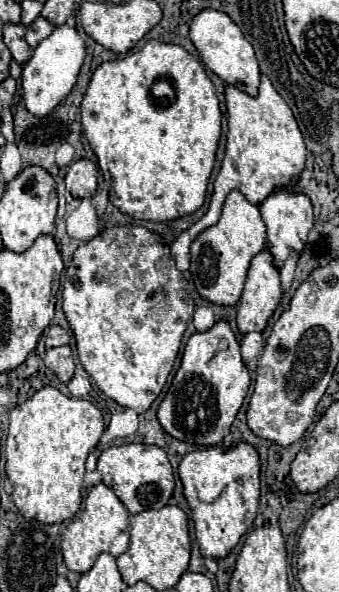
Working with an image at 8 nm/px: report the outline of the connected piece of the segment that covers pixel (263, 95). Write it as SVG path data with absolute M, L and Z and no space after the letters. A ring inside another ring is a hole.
M264 73L260 77L260 89L256 97L250 97L246 91L234 85L226 85L226 113L228 113L226 155L224 155L220 173L214 181L214 195L210 199L208 211L190 229L182 231L170 245L170 253L172 253L172 259L176 261L178 271L186 271L190 265L190 243L194 241L194 237L206 227L212 227L214 223L218 223L224 199L230 191L238 189L246 195L250 203L258 205L276 187L282 187L294 181L304 169L306 147L298 129L298 123L288 103L278 95L278 91L272 87L270 79Z

